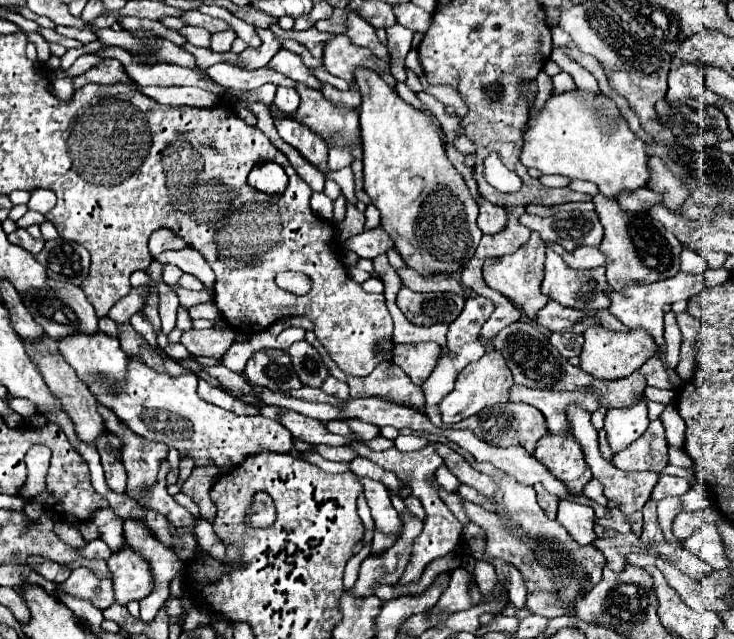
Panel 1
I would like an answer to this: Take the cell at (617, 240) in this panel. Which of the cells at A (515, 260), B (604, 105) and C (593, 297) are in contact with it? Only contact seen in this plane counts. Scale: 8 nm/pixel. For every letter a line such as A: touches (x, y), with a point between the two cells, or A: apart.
A: apart
B: touches (606, 195)
C: touches (606, 277)

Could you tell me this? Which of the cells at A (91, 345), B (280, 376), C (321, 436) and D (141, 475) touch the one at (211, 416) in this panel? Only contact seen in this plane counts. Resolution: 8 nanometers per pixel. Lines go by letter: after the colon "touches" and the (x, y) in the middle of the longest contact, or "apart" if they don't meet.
A: touches (110, 377)
B: apart
C: touches (287, 429)
D: touches (130, 427)

